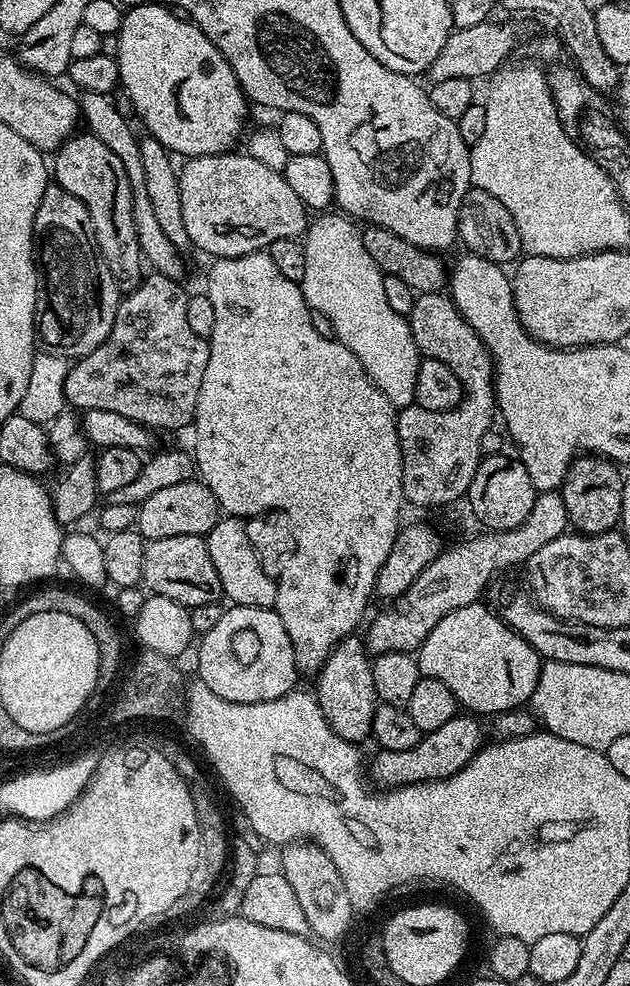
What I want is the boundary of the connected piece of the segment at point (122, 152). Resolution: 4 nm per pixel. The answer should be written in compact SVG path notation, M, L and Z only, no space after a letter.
M80 92L78 103L80 105L80 114L82 117L83 127L98 142L103 142L105 146L110 146L114 154L122 162L123 168L126 169L126 178L130 178L132 187L132 213L134 214L134 230L138 234L138 246L140 247L141 257L146 261L147 267L152 272L162 274L171 280L183 281L184 277L184 260L181 249L166 238L160 223L156 221L154 210L150 206L150 194L146 194L146 174L142 174L142 154L140 153L140 141L138 132L128 125L128 120L122 113L116 109L115 99L106 94L90 94L89 92Z

